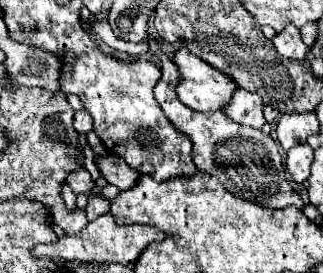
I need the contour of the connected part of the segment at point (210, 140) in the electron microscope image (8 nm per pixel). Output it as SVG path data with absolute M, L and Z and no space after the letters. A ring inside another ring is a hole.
M148 35L148 45L150 45L150 53L154 53L160 59L160 71L162 71L162 79L156 85L154 95L162 111L166 113L166 117L172 121L172 125L192 139L194 143L192 157L194 157L194 165L198 167L198 171L214 175L232 195L246 199L250 203L270 207L270 209L282 209L288 205L302 209L304 201L300 199L300 195L294 191L294 187L286 179L284 153L280 151L278 143L270 135L264 135L258 129L240 125L232 121L230 117L226 117L224 113L218 113L218 111L196 113L184 107L184 103L178 101L176 97L176 81L180 81L176 63L160 49L158 41L152 39L150 35Z

